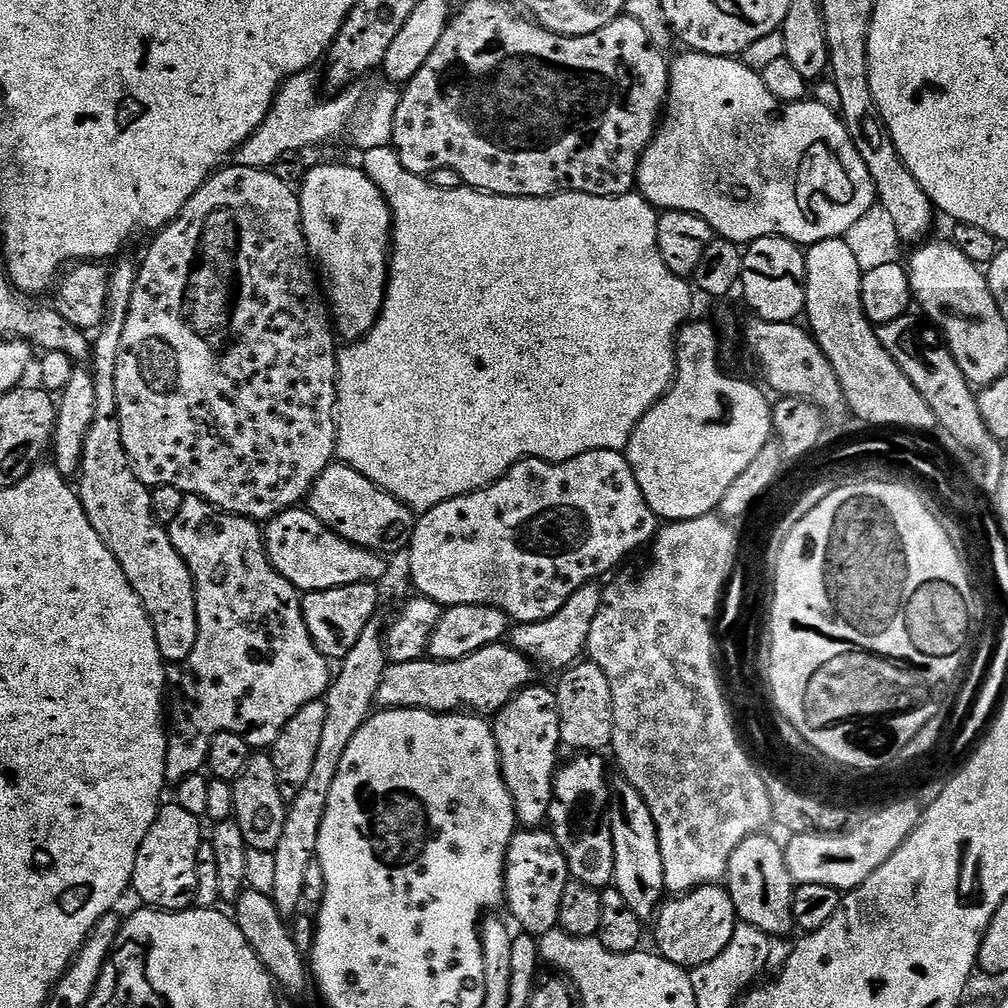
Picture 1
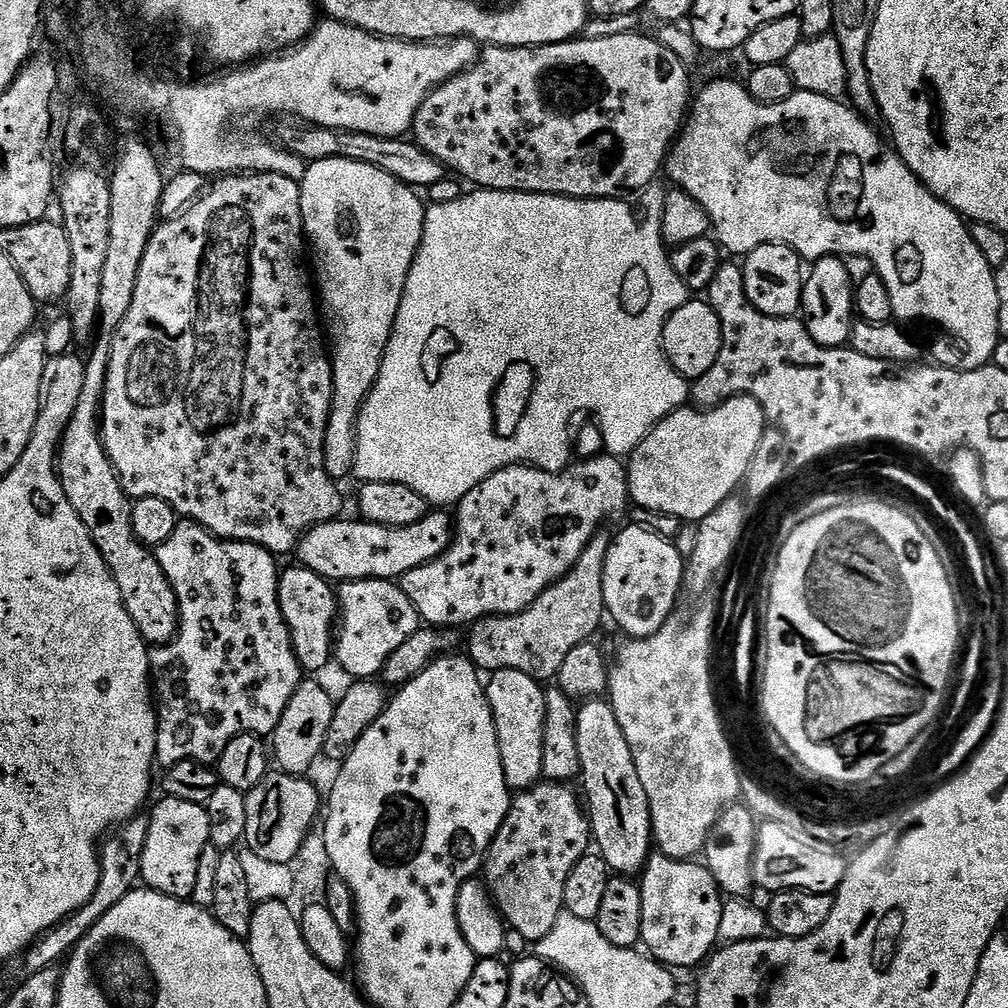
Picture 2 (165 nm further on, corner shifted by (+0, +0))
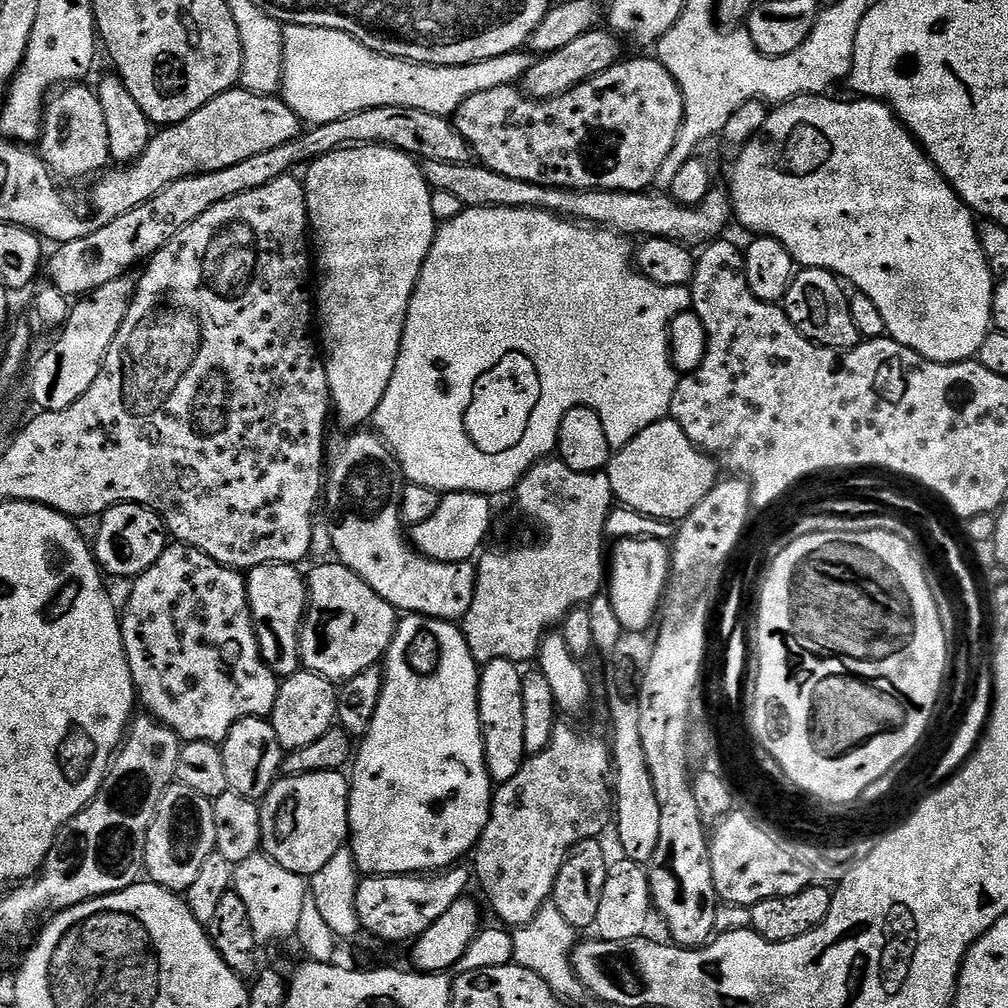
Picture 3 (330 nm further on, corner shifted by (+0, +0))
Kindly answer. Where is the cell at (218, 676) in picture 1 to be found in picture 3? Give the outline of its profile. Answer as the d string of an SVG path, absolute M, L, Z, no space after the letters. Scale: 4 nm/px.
M172 542L164 549L164 552L158 558L158 562L154 562L154 566L150 566L150 570L146 570L142 575L135 577L131 584L132 593L128 596L128 605L125 608L123 605L120 629L122 630L122 642L126 650L126 658L130 662L130 672L134 678L136 695L139 703L143 707L145 704L148 707L145 709L151 715L167 724L169 728L173 728L181 741L193 740L194 742L211 742L211 744L219 745L223 745L225 738L230 734L230 730L239 720L245 720L248 716L271 717L274 702L278 698L281 681L273 674L270 666L260 653L254 622L250 614L248 582L243 571L214 562L214 558L202 554L202 550L191 548L189 544Z

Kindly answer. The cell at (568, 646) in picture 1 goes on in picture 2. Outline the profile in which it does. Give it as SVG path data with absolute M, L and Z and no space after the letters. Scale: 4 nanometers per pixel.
M601 530L588 543L582 558L560 579L557 584L546 589L526 610L509 616L487 616L476 621L467 629L468 649L466 655L481 673L491 674L498 670L522 670L530 678L541 682L551 681L562 670L563 660L574 651L574 646L582 646L593 639L592 636L606 620L603 600L603 567L610 541L607 531Z

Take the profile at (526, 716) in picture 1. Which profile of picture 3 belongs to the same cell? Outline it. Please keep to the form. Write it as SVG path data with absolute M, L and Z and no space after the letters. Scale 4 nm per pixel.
M495 660L483 665L480 673L480 725L484 731L484 753L486 754L486 766L488 773L492 775L493 785L505 784L518 770L526 759L526 741L523 706L522 706L522 682L524 681L521 669L511 664L509 660Z

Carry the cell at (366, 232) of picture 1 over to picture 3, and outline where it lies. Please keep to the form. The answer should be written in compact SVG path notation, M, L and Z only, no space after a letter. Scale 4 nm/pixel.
M361 144L339 148L337 152L326 154L322 158L313 160L307 165L308 177L303 177L304 193L308 203L308 222L310 236L314 241L314 272L320 281L314 284L314 312L318 317L318 340L322 345L322 355L326 366L328 379L328 395L334 416L340 419L344 430L356 430L375 417L378 406L386 394L386 386L390 386L390 378L394 378L394 366L398 362L400 343L404 333L404 323L408 313L408 303L416 289L422 266L426 262L426 254L430 254L430 246L436 237L438 221L434 218L434 210L430 210L430 198L433 191L428 187L424 177L424 169L418 163L417 157L409 156L407 152L400 152L396 148L388 148L385 144Z

